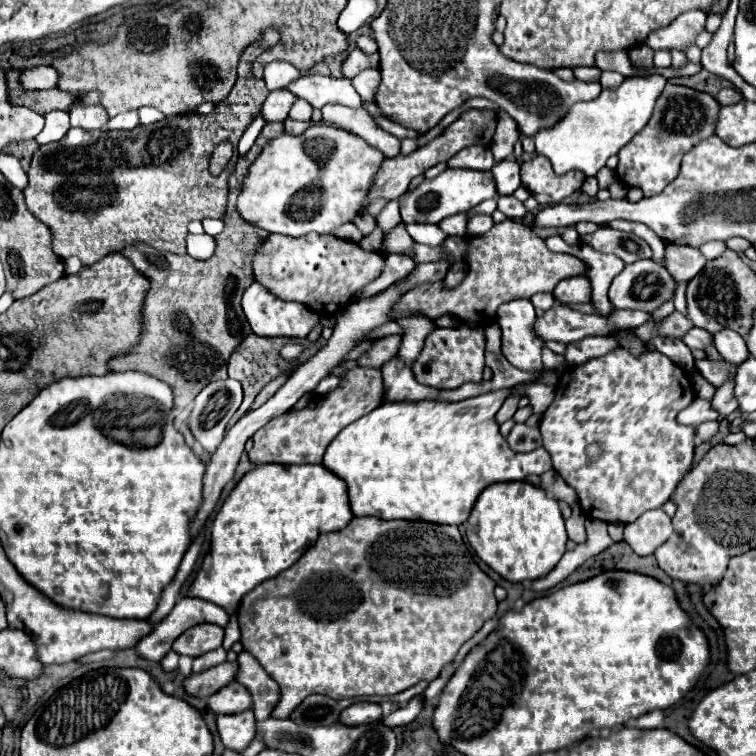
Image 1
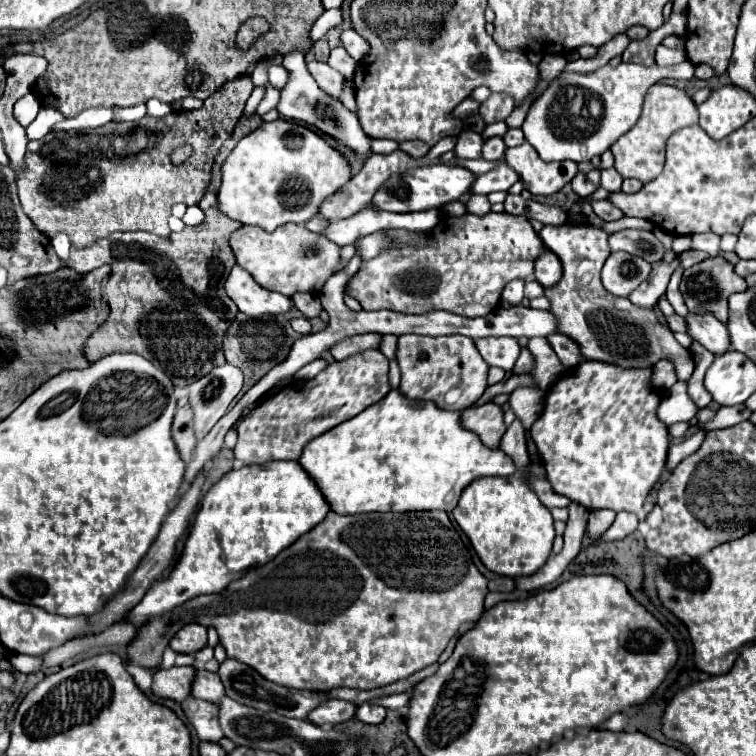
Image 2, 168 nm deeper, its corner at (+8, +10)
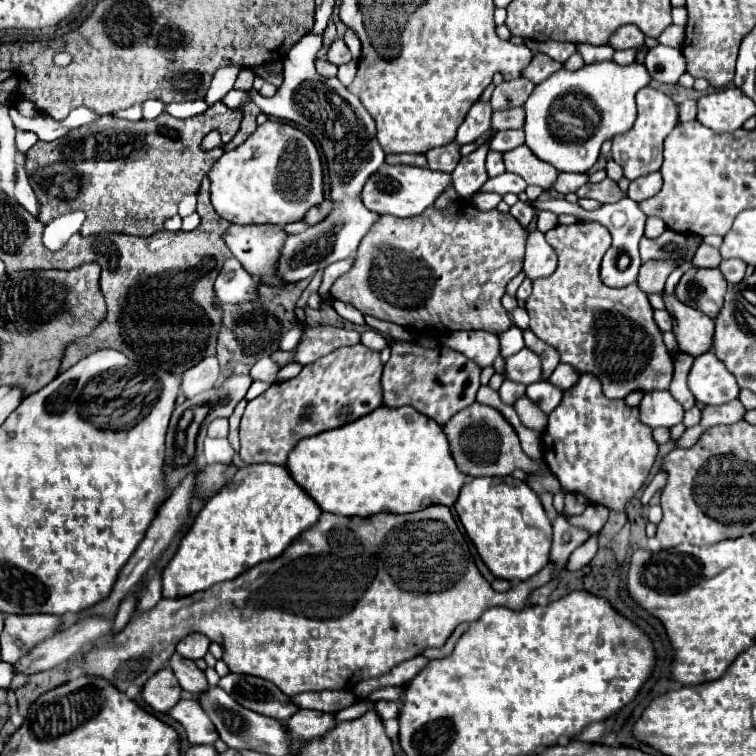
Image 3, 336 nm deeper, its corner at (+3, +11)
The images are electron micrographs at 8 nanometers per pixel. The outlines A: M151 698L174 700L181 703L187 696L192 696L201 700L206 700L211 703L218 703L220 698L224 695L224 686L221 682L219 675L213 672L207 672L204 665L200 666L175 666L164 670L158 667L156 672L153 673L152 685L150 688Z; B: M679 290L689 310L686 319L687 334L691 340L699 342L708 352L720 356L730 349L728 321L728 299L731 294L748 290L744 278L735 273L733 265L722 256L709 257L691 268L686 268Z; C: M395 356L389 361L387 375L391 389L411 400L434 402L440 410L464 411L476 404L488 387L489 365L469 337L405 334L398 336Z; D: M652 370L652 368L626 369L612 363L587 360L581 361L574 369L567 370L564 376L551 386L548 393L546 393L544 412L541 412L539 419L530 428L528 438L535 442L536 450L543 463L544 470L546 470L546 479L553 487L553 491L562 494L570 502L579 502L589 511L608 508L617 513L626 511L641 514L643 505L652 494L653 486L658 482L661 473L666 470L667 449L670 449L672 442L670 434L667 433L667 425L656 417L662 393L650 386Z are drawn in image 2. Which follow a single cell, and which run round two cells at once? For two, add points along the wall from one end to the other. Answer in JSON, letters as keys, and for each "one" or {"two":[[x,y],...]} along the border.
{"A":{"two":[[195,666],[194,676],[190,684],[190,695]]},"B":{"two":[[689,312],[708,312],[725,324]]},"C":{"two":[[396,359],[395,361],[400,371],[398,389]]},"D":"one"}

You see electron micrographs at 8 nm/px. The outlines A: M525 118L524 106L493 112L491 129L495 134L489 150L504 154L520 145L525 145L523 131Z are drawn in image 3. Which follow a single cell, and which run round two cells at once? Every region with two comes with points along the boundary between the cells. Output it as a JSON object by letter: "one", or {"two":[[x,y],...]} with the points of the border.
{"A":{"two":[[522,129],[502,129],[495,132]]}}

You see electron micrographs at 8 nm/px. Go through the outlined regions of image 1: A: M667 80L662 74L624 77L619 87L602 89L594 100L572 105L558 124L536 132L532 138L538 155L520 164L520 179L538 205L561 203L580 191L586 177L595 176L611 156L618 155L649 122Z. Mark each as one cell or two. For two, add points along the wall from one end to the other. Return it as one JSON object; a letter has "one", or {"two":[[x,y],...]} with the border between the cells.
{"A":{"two":[[538,155],[544,155],[559,174],[569,170],[580,170],[586,176]]}}

